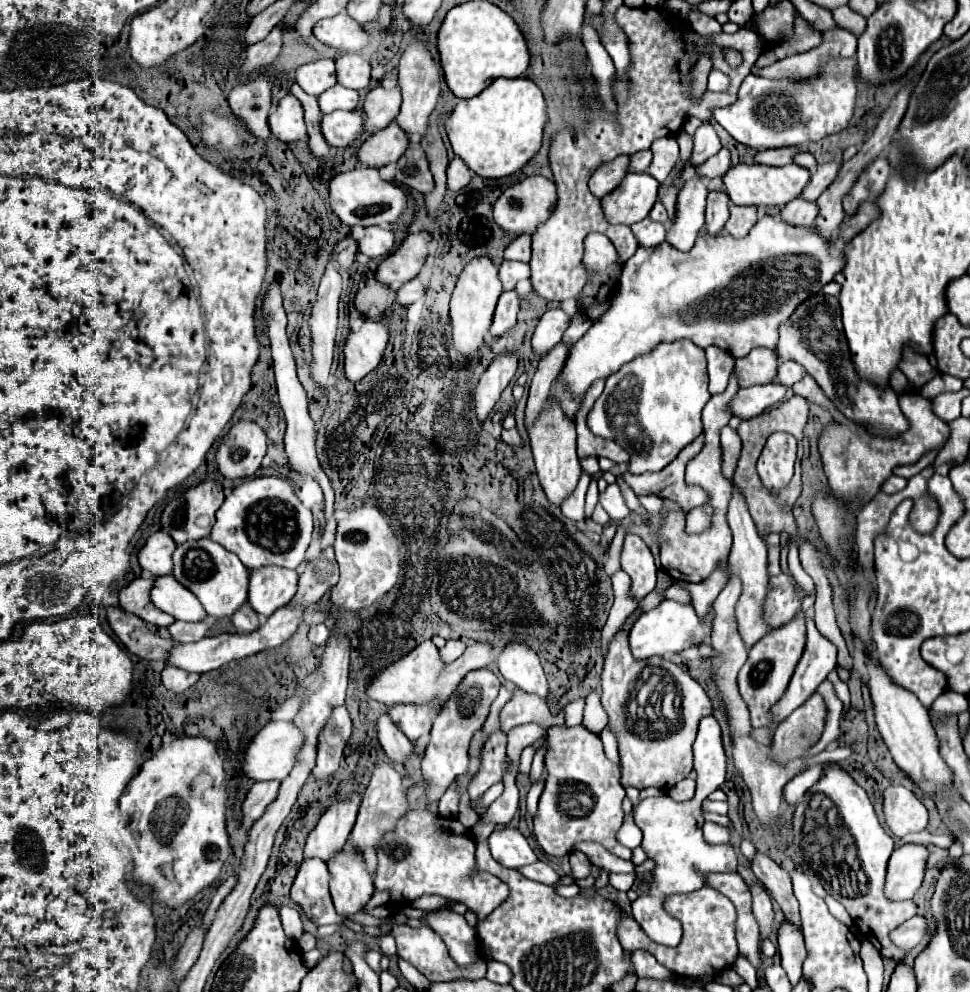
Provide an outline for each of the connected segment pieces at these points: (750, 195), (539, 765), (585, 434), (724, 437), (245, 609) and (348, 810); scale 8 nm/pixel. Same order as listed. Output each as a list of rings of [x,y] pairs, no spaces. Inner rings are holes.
[[[738,164],[728,170],[724,176],[726,192],[734,204],[752,204],[752,206],[780,206],[786,204],[788,200],[794,200],[804,186],[810,180],[810,172],[798,164],[786,164],[780,168],[770,168],[770,166],[760,166],[760,164]]]
[[[542,746],[542,748],[540,748],[533,757],[530,770],[530,779],[532,781],[532,784],[534,784],[537,780],[539,780],[545,771],[544,768],[545,753],[546,753],[546,746]]]
[[[596,380],[594,386],[590,386],[590,390],[586,392],[584,400],[582,400],[582,406],[576,414],[576,432],[578,432],[578,456],[580,458],[586,458],[586,456],[604,456],[604,458],[610,458],[614,460],[616,464],[620,462],[628,462],[628,452],[620,446],[620,444],[614,444],[610,440],[604,440],[600,436],[594,436],[590,432],[590,428],[586,426],[586,416],[588,412],[592,410],[594,402],[598,400],[598,396],[602,394],[604,390],[604,380]]]
[[[724,426],[720,432],[720,446],[722,446],[722,474],[728,480],[732,480],[734,468],[742,450],[740,436],[736,434],[736,430],[732,430],[730,426]]]
[[[248,602],[232,614],[232,624],[238,628],[238,632],[252,632],[256,626],[260,626],[258,614],[252,610],[252,606],[248,606]]]
[[[352,792],[348,798],[328,806],[328,810],[320,816],[320,820],[316,822],[316,826],[306,838],[304,856],[320,858],[326,862],[330,854],[334,854],[336,850],[342,850],[356,822],[358,806],[360,806],[358,792]]]

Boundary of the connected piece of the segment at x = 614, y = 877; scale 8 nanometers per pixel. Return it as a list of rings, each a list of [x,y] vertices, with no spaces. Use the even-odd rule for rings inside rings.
[[[610,873],[609,876],[609,883],[611,886],[613,886],[615,889],[619,891],[628,892],[635,880],[635,874],[615,874]]]

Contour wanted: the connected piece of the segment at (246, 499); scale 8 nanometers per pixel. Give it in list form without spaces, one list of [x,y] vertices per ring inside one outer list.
[[[258,476],[242,482],[226,496],[216,512],[216,524],[210,538],[234,552],[246,568],[268,564],[296,568],[306,554],[312,534],[312,512],[296,498],[288,480],[276,476]]]

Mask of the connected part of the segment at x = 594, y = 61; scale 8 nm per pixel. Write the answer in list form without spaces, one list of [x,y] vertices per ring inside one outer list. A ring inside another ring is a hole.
[[[590,26],[582,28],[582,42],[584,42],[586,52],[588,52],[592,74],[600,82],[600,96],[602,96],[604,108],[608,112],[616,112],[616,102],[612,98],[612,76],[614,76],[616,68],[612,64],[612,58],[608,56],[606,48],[600,44],[598,34]]]

